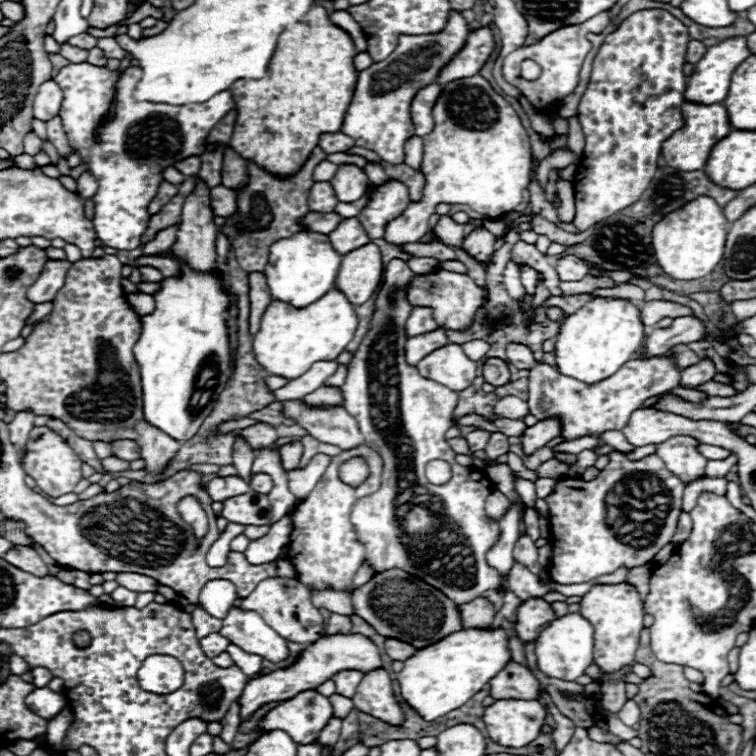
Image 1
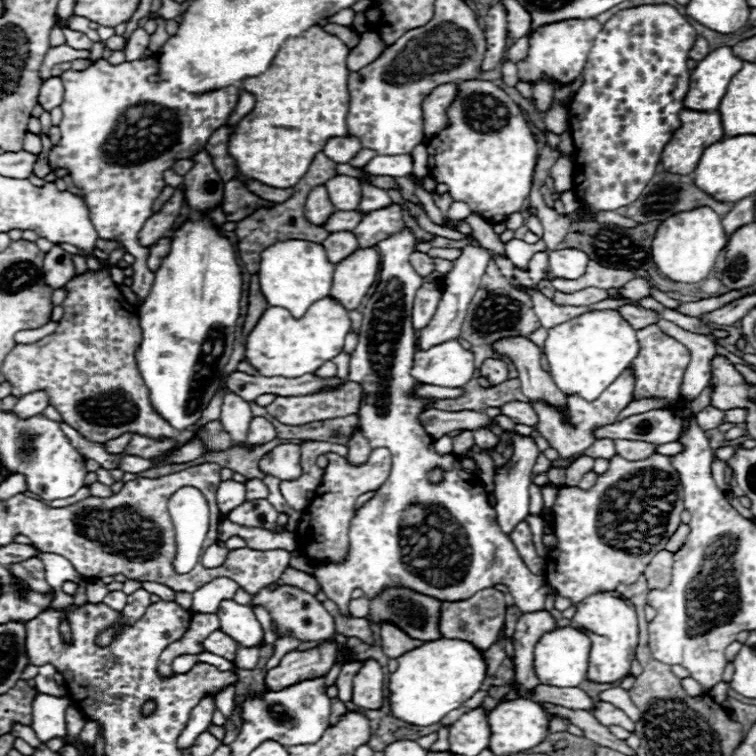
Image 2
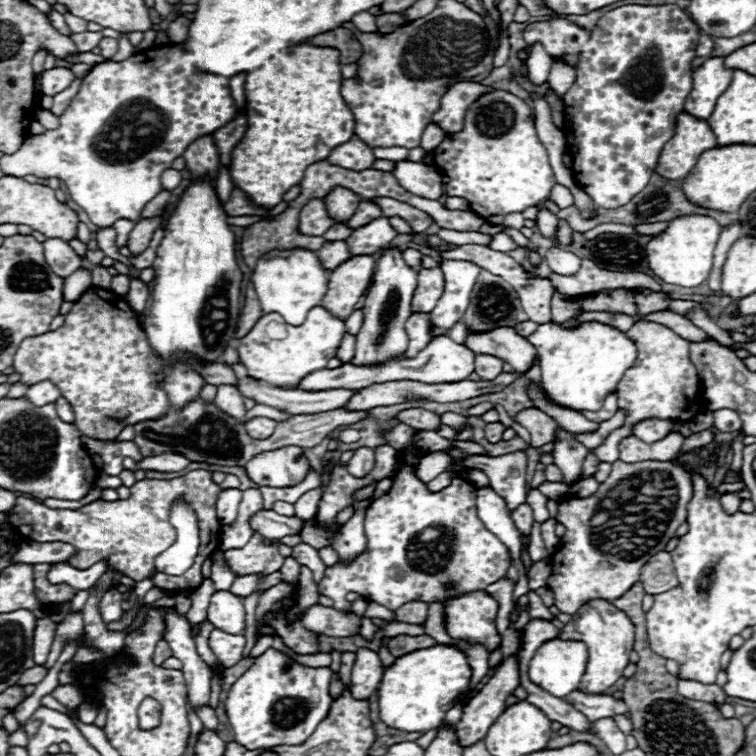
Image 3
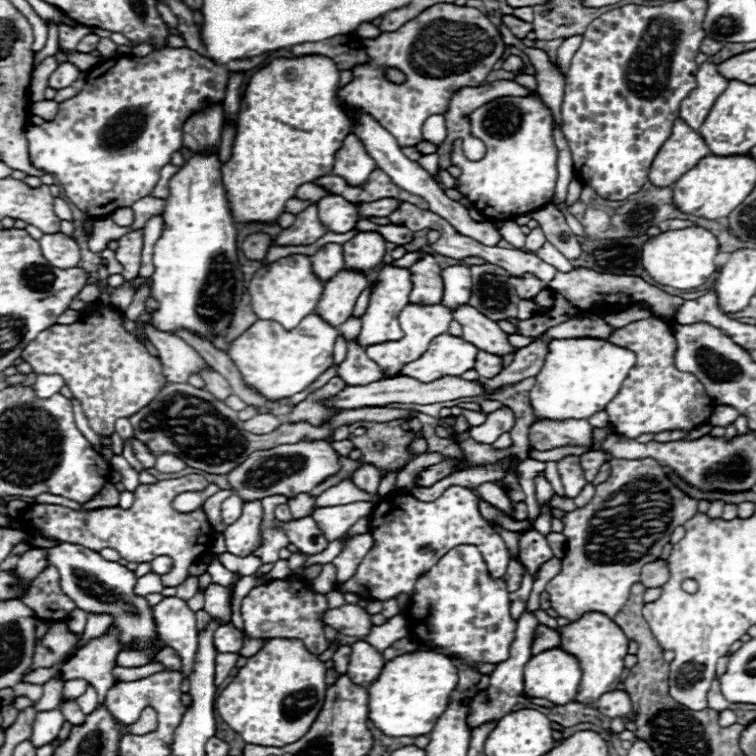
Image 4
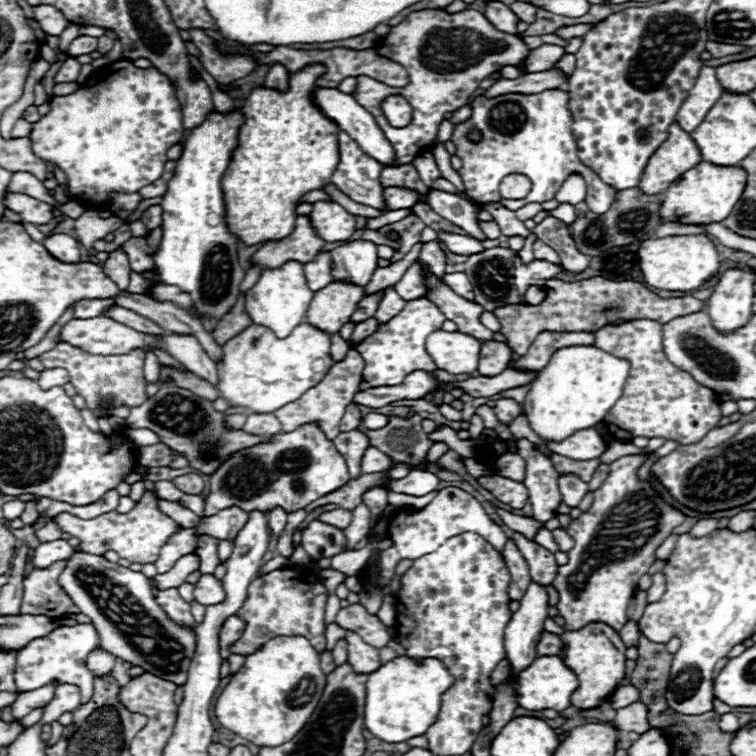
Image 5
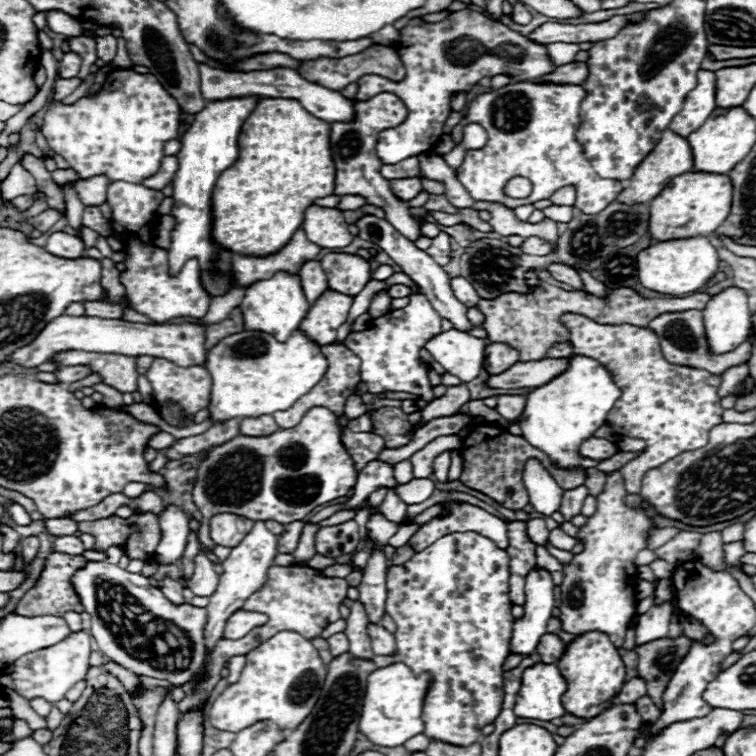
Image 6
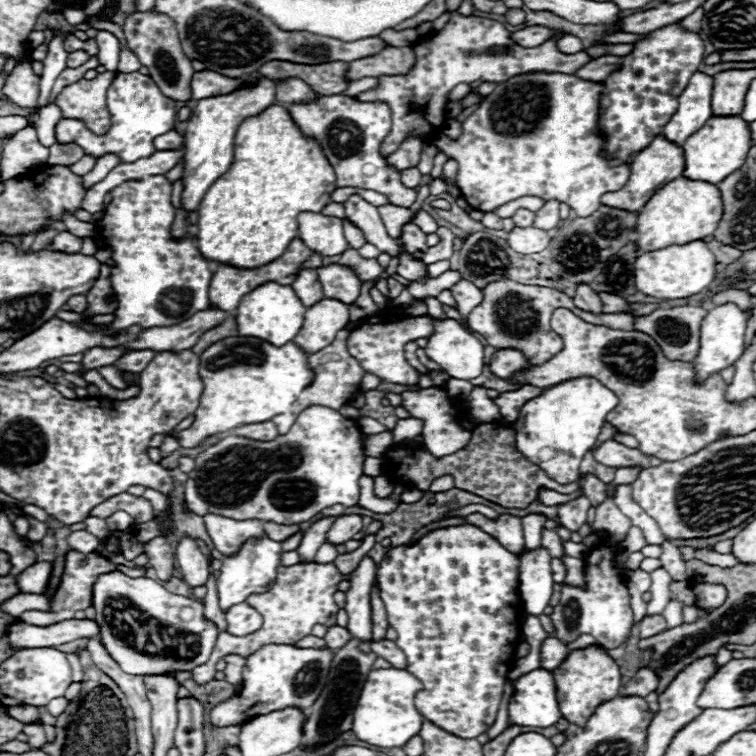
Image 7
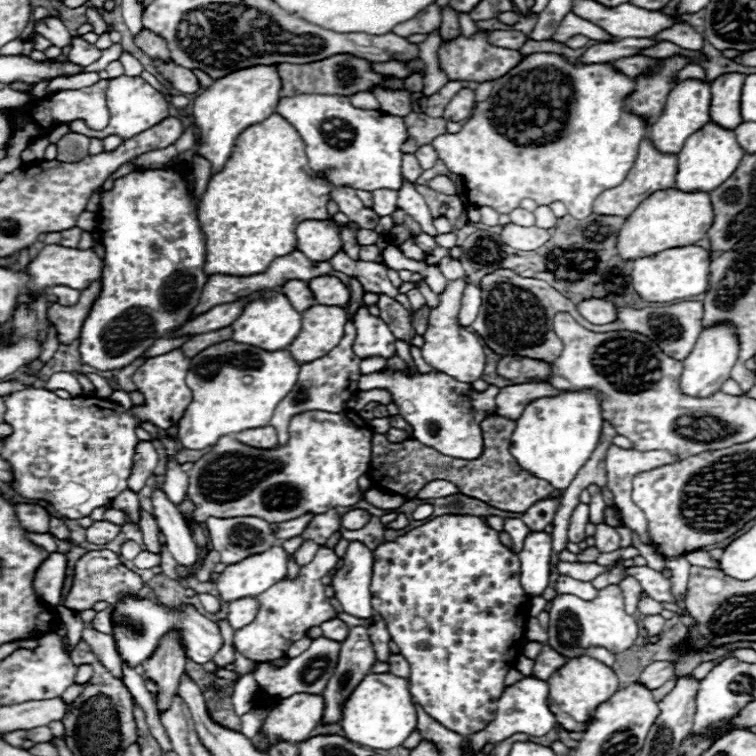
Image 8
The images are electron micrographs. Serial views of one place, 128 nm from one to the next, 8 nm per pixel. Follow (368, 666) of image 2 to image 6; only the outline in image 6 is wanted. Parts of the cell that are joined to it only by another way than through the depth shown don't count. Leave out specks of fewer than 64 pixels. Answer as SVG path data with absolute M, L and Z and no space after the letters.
M356 600L352 606L350 606L350 616L346 618L346 638L348 638L348 652L354 656L354 658L366 658L366 660L372 660L374 658L374 652L370 648L370 638L366 634L366 624L368 624L368 618L364 614L364 606Z

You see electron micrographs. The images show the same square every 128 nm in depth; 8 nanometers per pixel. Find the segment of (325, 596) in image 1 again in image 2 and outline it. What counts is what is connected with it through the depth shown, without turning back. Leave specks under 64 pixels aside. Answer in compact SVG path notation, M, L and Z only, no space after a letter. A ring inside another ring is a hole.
M288 566L288 570L284 570L280 584L288 584L288 586L296 586L300 590L308 590L308 594L318 594L320 592L320 584L316 582L316 578L312 574L294 570ZM352 598L348 602L350 614L356 618L366 618L368 616L368 598Z

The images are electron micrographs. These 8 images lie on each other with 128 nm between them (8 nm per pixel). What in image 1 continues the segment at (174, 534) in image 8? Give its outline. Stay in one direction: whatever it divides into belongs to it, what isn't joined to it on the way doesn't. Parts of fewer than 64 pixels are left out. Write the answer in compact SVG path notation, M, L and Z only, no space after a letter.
M234 608L234 612L222 620L220 634L246 652L268 654L270 662L282 662L290 656L288 640L270 628L256 612Z

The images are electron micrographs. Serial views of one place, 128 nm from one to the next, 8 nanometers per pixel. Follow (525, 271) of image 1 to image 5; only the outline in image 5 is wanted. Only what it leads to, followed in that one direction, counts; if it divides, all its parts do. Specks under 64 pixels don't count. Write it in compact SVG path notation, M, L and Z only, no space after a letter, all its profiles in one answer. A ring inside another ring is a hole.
M318 88L318 90L314 92L314 102L318 104L318 108L320 108L328 118L332 118L332 120L338 124L340 130L348 132L348 134L358 142L358 146L360 146L366 154L370 154L376 162L380 162L382 166L400 166L400 164L396 162L396 152L394 152L392 144L386 140L386 136L384 136L384 132L380 130L380 126L376 124L374 116L372 116L364 106L360 106L350 94L344 94L344 92L340 92L340 90ZM428 190L428 204L430 208L440 214L442 218L450 220L452 224L460 226L462 230L466 230L472 238L476 240L486 240L484 232L478 226L478 210L474 208L474 204L470 204L468 200L456 196L456 194L448 194L442 190Z

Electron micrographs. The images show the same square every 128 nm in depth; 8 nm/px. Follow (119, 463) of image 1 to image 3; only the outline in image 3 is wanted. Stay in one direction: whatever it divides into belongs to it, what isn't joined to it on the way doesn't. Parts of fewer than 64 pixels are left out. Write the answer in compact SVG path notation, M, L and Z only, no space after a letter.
M168 452L168 454L160 454L160 456L146 456L140 462L132 460L132 458L124 458L124 468L126 470L156 470L156 472L178 472L184 470L190 464L190 460L182 454L176 452Z

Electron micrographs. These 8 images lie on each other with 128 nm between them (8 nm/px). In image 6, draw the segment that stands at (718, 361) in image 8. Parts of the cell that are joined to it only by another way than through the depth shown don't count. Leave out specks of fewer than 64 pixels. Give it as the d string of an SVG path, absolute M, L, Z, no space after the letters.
M730 286L710 298L704 312L704 328L714 354L734 350L748 336L750 308L742 288Z

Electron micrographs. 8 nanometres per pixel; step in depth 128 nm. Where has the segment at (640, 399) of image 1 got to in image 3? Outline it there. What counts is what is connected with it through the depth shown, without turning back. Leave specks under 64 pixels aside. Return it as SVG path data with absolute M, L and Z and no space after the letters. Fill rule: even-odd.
M612 390L606 398L604 398L604 404L600 410L596 412L590 412L590 410L584 410L583 415L590 421L600 423L608 418L612 418L618 410L618 390ZM562 428L556 432L556 436L554 436L554 464L562 470L564 482L576 480L586 454L588 454L588 448L584 444L580 444L572 432L562 430Z

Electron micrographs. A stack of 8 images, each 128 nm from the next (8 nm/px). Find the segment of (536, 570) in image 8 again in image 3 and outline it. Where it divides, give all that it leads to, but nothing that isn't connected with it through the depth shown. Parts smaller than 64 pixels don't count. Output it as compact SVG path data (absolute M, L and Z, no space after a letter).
M506 658L492 680L464 706L462 718L456 724L456 736L460 746L472 746L482 740L496 718L504 712L504 700L520 686L516 658Z

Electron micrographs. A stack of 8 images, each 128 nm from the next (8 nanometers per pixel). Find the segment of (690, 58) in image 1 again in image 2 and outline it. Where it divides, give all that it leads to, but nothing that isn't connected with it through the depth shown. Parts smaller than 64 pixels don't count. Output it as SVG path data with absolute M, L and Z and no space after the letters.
M696 38L696 42L694 42L694 46L692 46L692 50L690 50L690 58L692 60L696 60L696 62L700 62L702 58L706 58L710 54L710 46L708 46L708 42L704 40L704 38Z

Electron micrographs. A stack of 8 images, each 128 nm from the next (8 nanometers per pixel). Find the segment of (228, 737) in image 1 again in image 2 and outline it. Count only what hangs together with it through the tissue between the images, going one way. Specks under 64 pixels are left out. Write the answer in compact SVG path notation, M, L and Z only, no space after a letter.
M234 688L222 690L222 692L216 696L216 708L218 708L226 718L230 718L230 716L234 714L234 708L236 708L236 692L234 692Z

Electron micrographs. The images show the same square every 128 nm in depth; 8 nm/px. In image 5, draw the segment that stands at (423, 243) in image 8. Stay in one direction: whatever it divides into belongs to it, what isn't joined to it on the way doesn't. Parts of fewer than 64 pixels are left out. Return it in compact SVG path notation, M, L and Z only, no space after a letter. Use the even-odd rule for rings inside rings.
M386 98L384 100L384 114L391 126L400 128L410 122L410 106L404 98ZM344 132L338 134L338 146L340 146L340 162L338 168L332 174L332 182L352 200L366 204L366 206L374 206L378 210L384 210L384 202L382 202L382 186L380 186L380 170L382 166L368 154L364 154L360 150L360 146Z

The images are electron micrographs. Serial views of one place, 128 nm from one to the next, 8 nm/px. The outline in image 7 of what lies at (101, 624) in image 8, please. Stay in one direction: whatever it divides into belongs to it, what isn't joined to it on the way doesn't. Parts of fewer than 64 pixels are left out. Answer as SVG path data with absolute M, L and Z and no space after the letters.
M16 620L8 630L8 642L18 650L60 646L88 636L98 636L94 620L62 620L50 626L34 626L24 620Z

